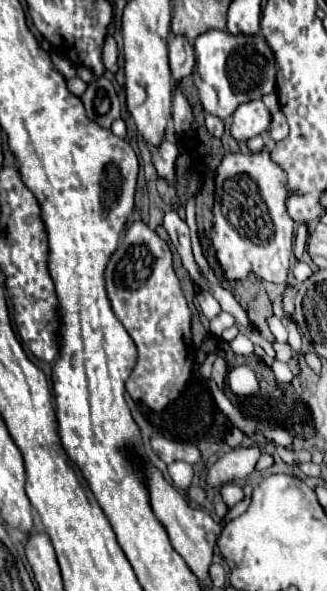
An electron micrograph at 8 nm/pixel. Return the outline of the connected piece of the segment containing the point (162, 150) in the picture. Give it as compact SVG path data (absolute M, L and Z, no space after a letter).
M162 141L158 147L152 147L150 153L152 153L152 163L158 175L162 175L170 185L174 185L174 161L178 155L176 143Z

